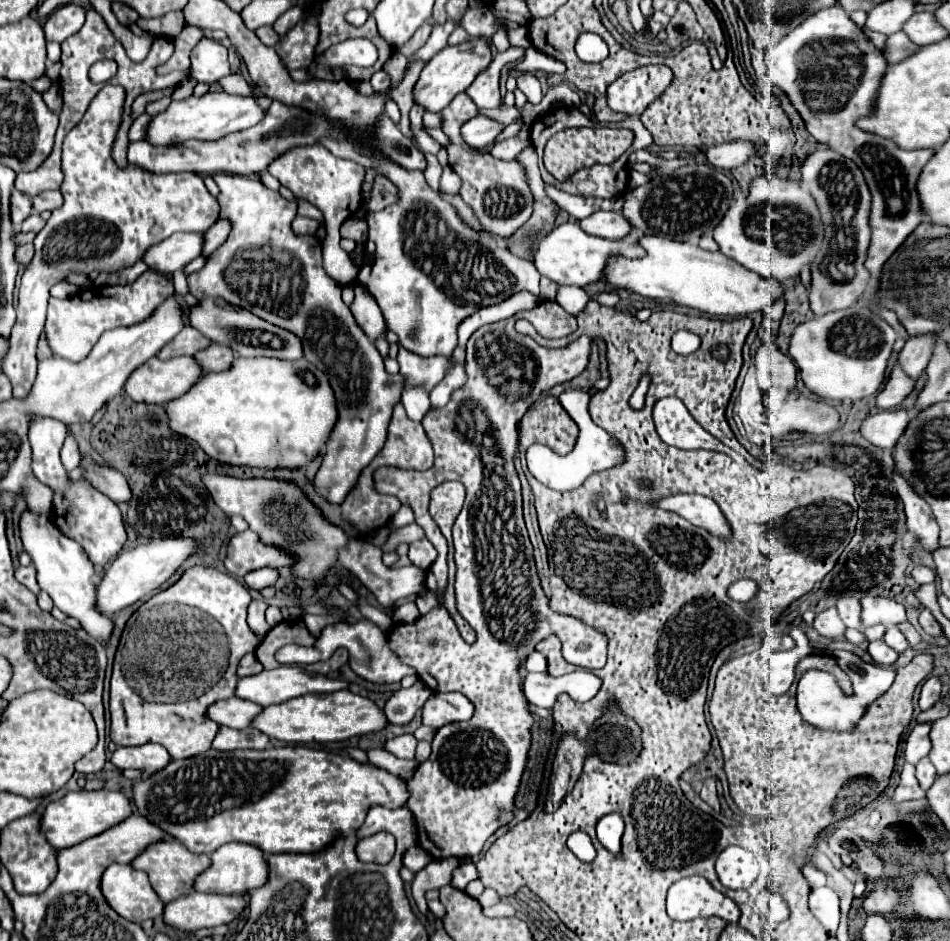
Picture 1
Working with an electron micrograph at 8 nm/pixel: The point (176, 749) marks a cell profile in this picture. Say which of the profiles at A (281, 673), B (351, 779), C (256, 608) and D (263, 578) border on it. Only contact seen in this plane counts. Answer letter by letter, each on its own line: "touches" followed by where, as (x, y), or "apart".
A: touches (236, 686)
B: touches (191, 755)
C: touches (248, 622)
D: touches (246, 585)

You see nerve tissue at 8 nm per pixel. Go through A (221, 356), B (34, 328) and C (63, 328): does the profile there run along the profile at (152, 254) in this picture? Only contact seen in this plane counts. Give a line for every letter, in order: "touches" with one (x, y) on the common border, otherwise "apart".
A: apart
B: touches (169, 237)
C: touches (158, 271)

